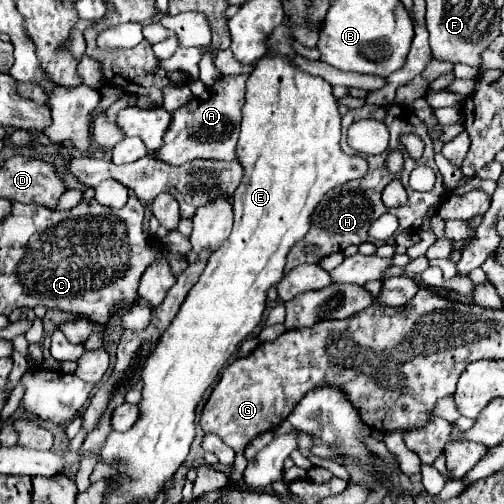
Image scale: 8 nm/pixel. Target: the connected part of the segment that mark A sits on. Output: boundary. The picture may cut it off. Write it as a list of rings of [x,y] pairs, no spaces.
[[[226,75],[220,77],[204,95],[192,97],[186,105],[172,113],[172,125],[164,133],[164,145],[152,153],[156,159],[168,165],[184,165],[194,159],[236,159],[236,141],[242,121],[244,105],[244,87],[248,75]]]

